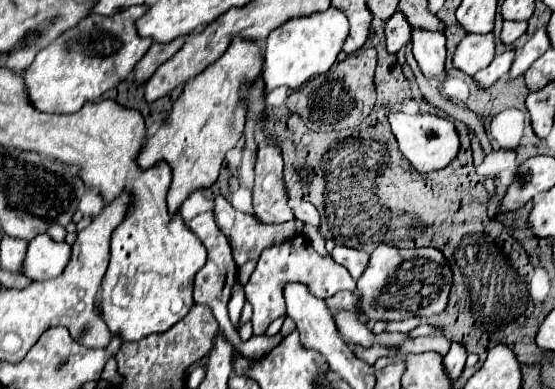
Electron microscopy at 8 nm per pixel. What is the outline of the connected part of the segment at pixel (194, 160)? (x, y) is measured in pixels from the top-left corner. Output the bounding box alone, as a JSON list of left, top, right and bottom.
[138,37,264,211]

